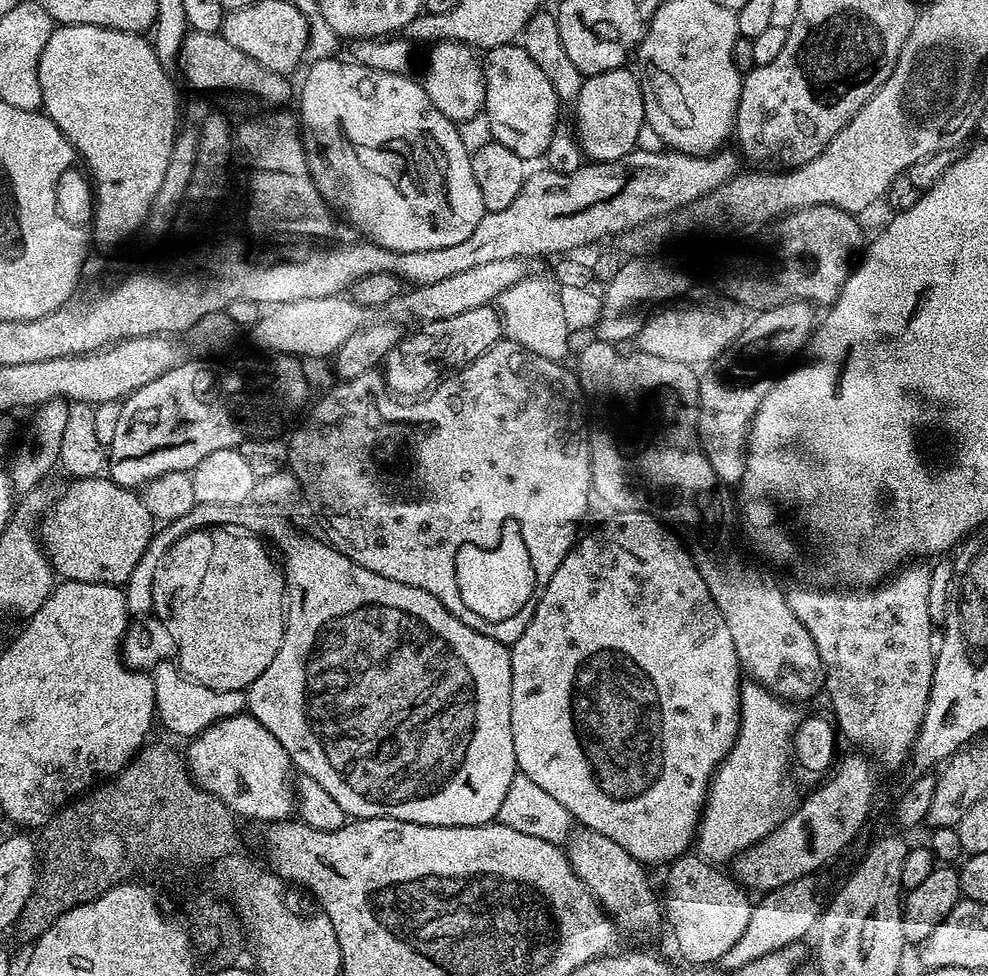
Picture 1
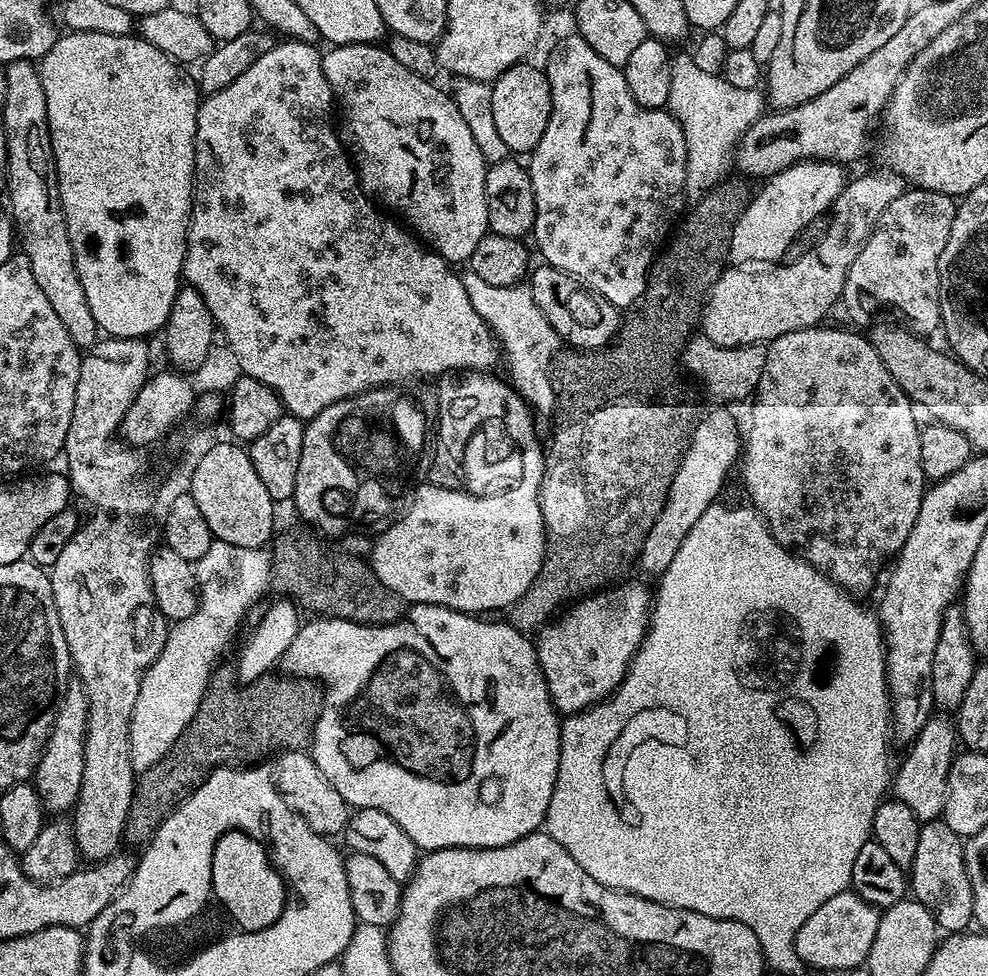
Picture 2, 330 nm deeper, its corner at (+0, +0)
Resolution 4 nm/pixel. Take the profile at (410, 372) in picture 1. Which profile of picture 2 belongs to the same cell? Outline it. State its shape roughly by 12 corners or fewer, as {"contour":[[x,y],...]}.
{"contour":[[395,387],[307,421],[291,503],[343,538],[401,515],[430,440]]}

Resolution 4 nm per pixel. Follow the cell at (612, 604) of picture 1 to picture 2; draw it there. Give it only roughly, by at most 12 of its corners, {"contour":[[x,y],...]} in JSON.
{"contour":[[650,588],[577,599],[539,629],[561,714],[607,700],[648,631]]}

